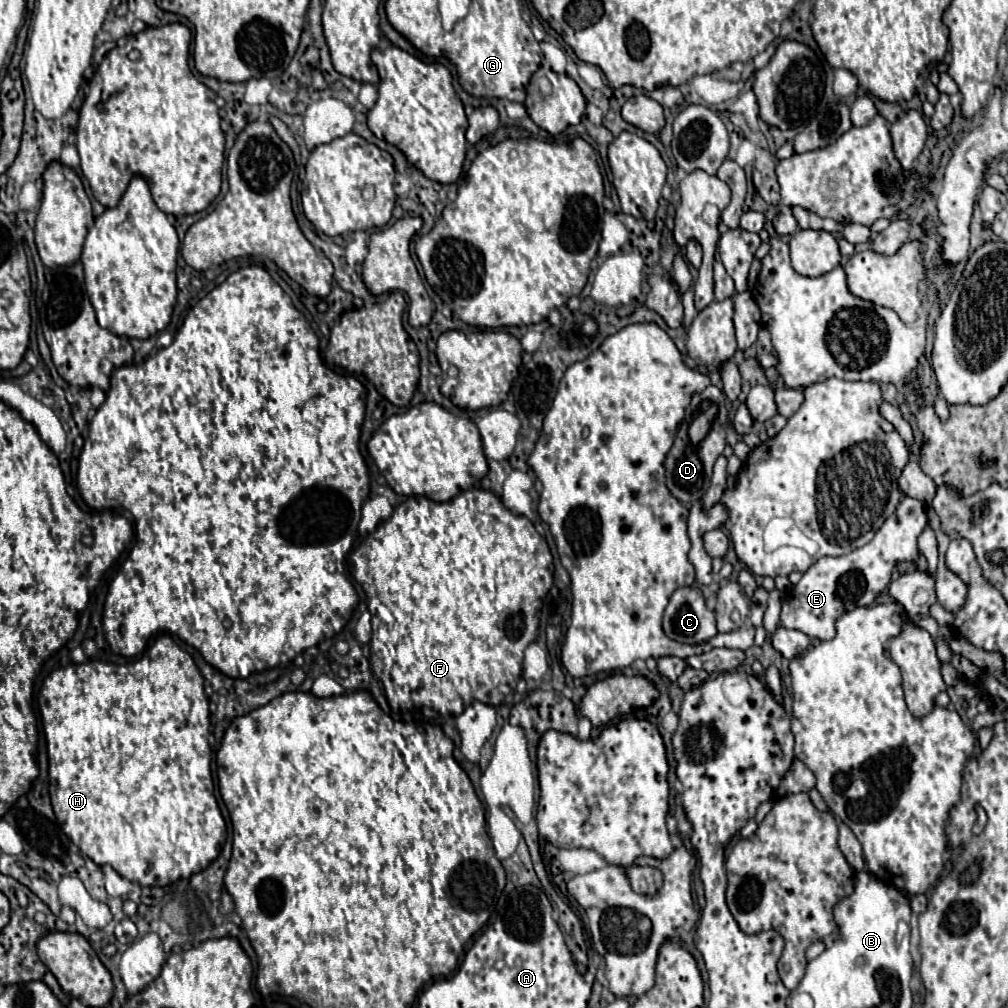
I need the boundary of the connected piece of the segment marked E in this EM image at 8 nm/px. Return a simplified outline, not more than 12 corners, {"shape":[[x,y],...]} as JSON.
{"shape":[[904,497],[870,543],[822,557],[784,597],[780,626],[832,639],[842,613],[922,555],[926,505]]}

